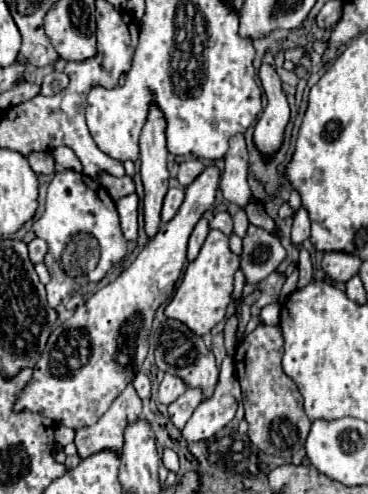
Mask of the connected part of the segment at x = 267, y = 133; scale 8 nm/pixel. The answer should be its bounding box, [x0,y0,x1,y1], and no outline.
[255,64,289,156]

